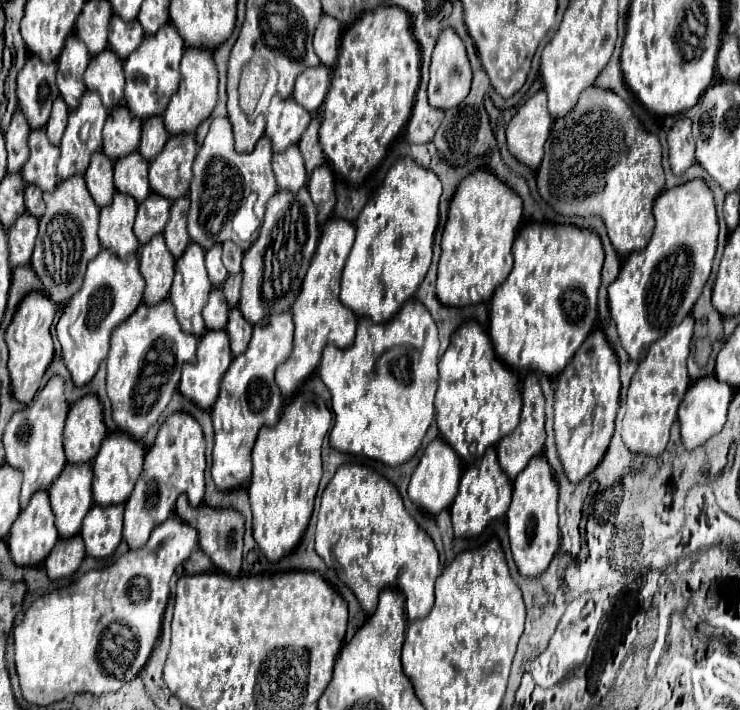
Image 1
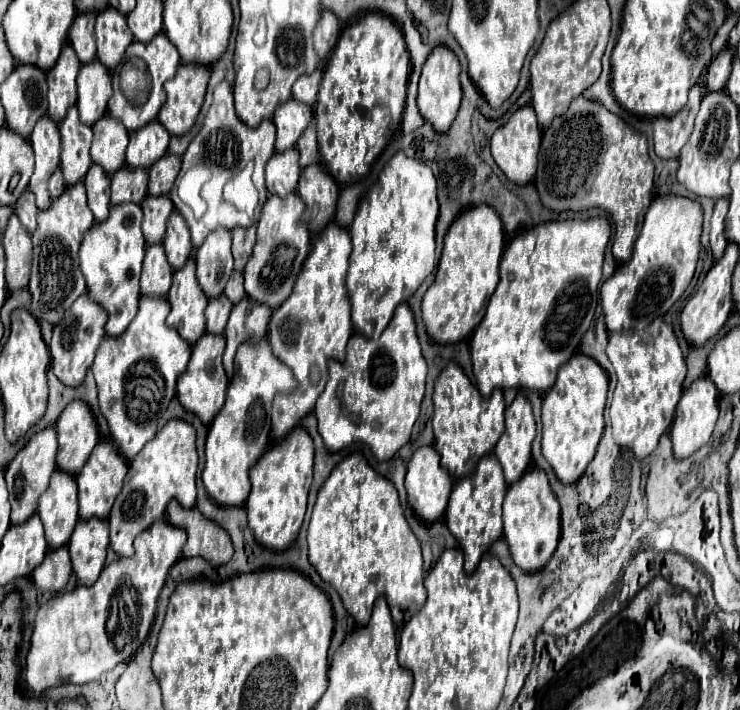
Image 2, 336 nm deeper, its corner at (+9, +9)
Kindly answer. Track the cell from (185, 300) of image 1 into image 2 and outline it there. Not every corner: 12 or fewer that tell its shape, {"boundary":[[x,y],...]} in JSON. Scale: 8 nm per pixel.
{"boundary":[[196,261],[174,271],[168,323],[188,341],[204,335],[208,297]]}

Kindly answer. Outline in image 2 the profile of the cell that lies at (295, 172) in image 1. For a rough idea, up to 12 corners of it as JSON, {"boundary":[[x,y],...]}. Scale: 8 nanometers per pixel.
{"boundary":[[292,147],[266,165],[270,193],[296,191],[300,155]]}

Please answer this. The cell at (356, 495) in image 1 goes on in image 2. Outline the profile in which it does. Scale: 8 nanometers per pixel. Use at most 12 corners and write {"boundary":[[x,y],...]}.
{"boundary":[[352,453],[320,487],[308,559],[368,623],[426,601],[398,491]]}

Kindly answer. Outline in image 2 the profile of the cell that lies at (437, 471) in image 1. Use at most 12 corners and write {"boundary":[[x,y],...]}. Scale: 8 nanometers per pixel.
{"boundary":[[432,445],[408,461],[408,503],[426,523],[444,517],[454,479]]}

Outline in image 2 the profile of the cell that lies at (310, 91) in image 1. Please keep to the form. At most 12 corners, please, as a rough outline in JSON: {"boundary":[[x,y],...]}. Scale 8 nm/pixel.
{"boundary":[[322,69],[302,75],[294,83],[292,99],[314,105]]}

